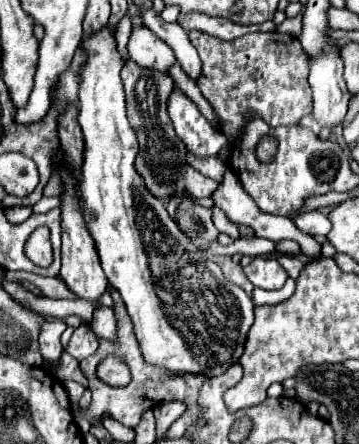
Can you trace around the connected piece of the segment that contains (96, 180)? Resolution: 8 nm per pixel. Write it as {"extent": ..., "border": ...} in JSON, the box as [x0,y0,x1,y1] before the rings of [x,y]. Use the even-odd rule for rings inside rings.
{"extent":[79,26,253,376],"border":[[[109,26],[97,30],[95,34],[87,36],[81,40],[83,46],[83,54],[85,54],[85,64],[79,68],[79,126],[83,130],[83,140],[85,140],[85,152],[83,152],[83,168],[81,168],[81,190],[83,190],[83,198],[85,198],[85,218],[87,218],[87,226],[91,230],[91,236],[95,238],[95,244],[97,244],[97,252],[99,252],[99,258],[101,258],[101,266],[105,270],[105,276],[109,280],[109,286],[113,286],[115,290],[119,290],[121,298],[125,300],[125,306],[127,306],[127,312],[135,324],[135,336],[139,338],[139,344],[141,344],[141,350],[143,350],[143,356],[149,364],[153,366],[163,366],[167,370],[173,370],[173,372],[193,372],[193,374],[207,374],[207,376],[219,376],[223,374],[223,370],[227,370],[229,366],[237,364],[241,354],[243,354],[243,346],[245,346],[245,340],[247,340],[247,330],[251,328],[251,322],[253,322],[253,300],[245,294],[243,288],[239,288],[237,284],[229,282],[221,268],[211,262],[207,256],[203,256],[203,252],[199,252],[187,236],[183,236],[183,232],[179,230],[179,226],[171,220],[171,216],[167,214],[165,210],[165,202],[157,196],[153,196],[149,192],[149,188],[145,186],[141,174],[135,170],[135,156],[139,152],[139,142],[137,142],[137,136],[135,136],[135,130],[129,126],[127,122],[127,116],[125,116],[125,92],[123,92],[123,82],[121,82],[121,68],[123,68],[123,56],[119,54],[117,50],[117,40],[115,36],[111,34]]]}

